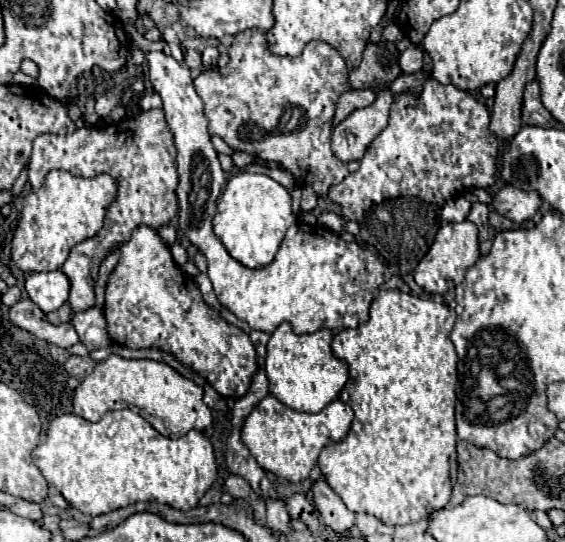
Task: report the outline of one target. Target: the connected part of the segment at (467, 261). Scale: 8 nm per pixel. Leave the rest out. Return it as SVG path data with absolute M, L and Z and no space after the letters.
M470 221L446 223L436 233L436 239L434 239L430 251L424 255L424 259L414 269L414 279L424 291L444 295L464 281L466 269L470 265L474 265L474 261L478 261L478 257L480 257L480 249L478 249L478 229L476 229L476 225L470 223Z

